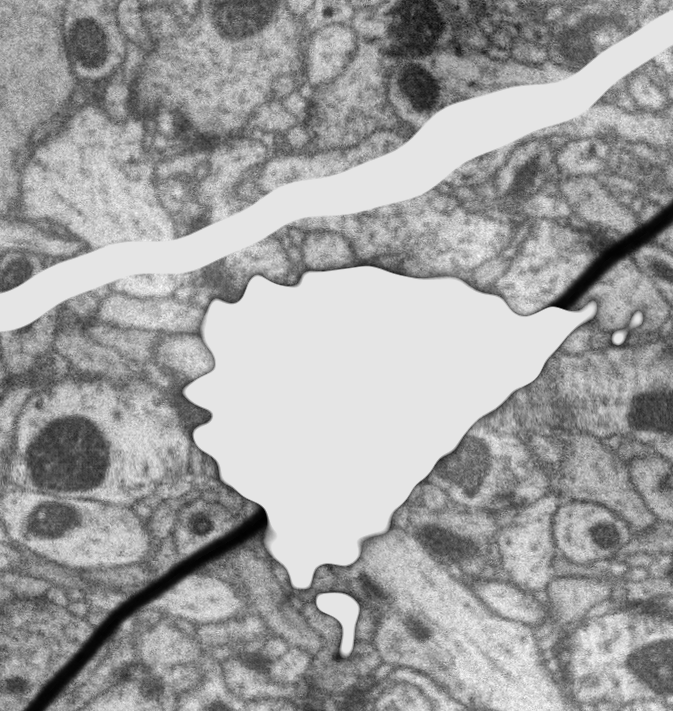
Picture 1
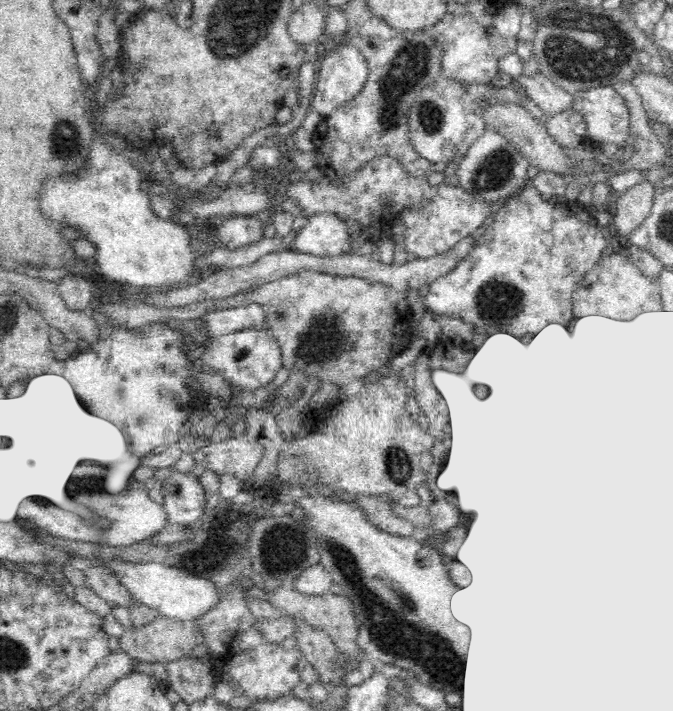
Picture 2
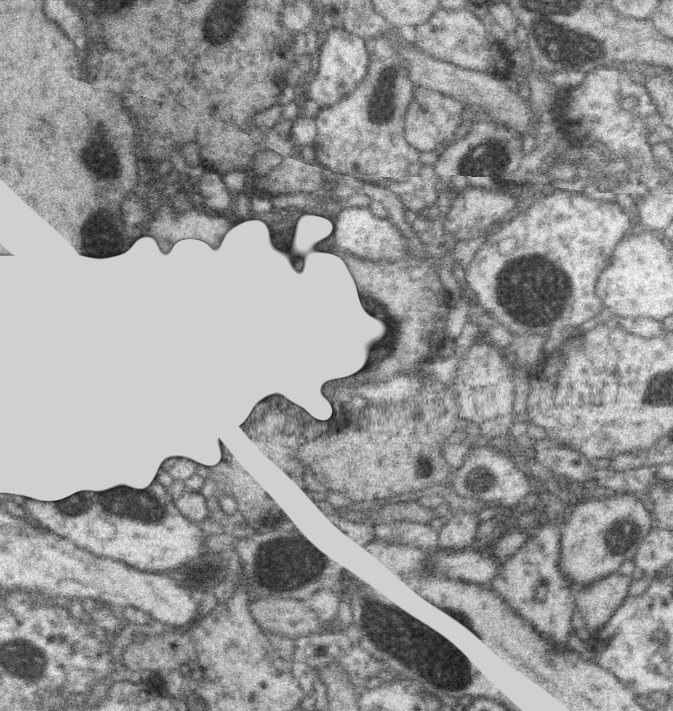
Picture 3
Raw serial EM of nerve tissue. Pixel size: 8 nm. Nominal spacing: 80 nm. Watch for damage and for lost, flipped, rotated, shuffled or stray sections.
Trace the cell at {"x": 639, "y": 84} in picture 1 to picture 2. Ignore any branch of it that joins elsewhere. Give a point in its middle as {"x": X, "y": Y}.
{"x": 664, "y": 105}

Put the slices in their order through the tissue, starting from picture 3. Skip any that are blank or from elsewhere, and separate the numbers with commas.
3, 2, 1

